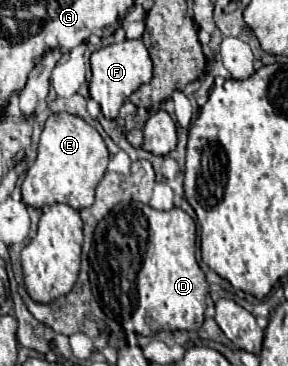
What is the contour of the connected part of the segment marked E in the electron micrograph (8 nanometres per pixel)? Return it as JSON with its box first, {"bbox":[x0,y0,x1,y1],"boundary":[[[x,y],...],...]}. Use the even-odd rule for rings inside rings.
{"bbox":[20,112,108,210],"boundary":[[[68,112],[52,114],[46,120],[46,126],[40,136],[38,158],[28,168],[26,178],[20,186],[22,200],[26,206],[32,206],[36,210],[42,210],[44,206],[52,206],[58,202],[64,202],[74,210],[90,208],[94,202],[96,186],[106,174],[106,166],[108,148],[96,128]]]}

